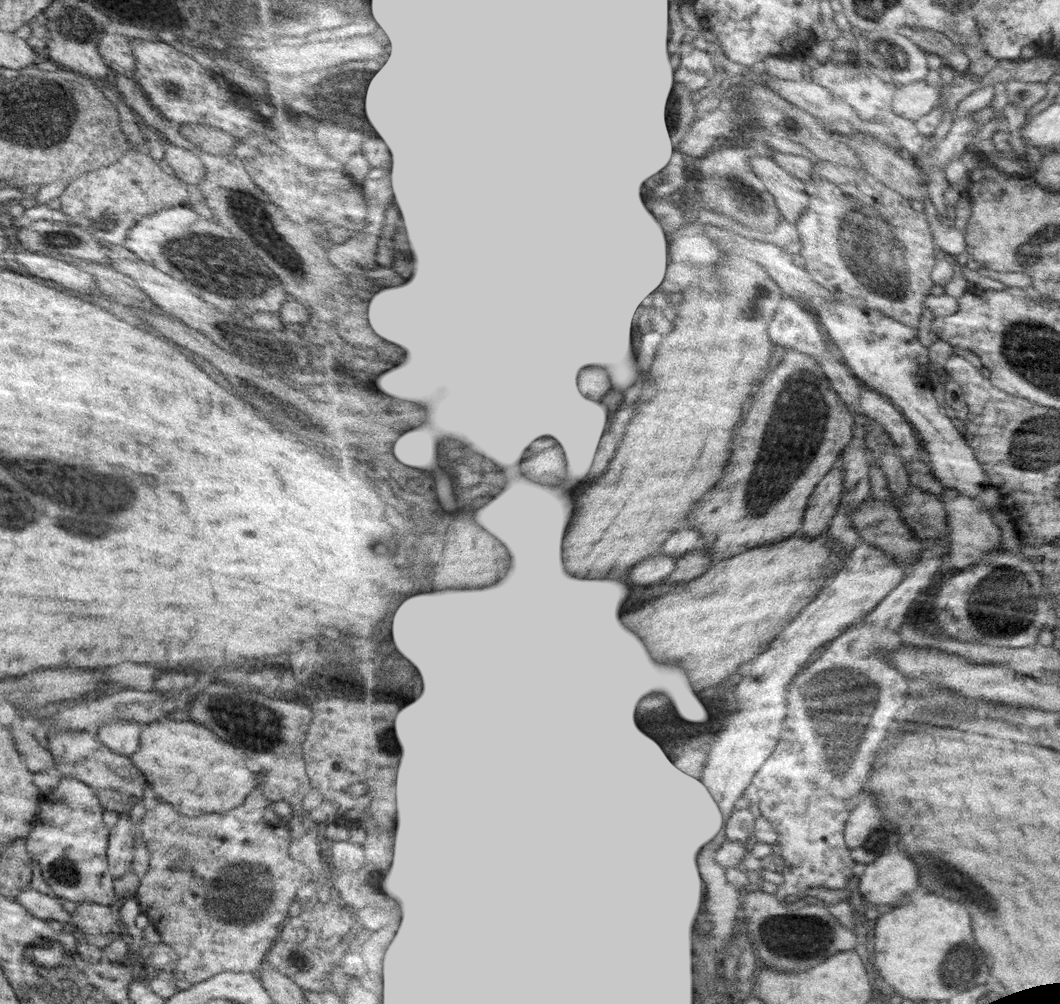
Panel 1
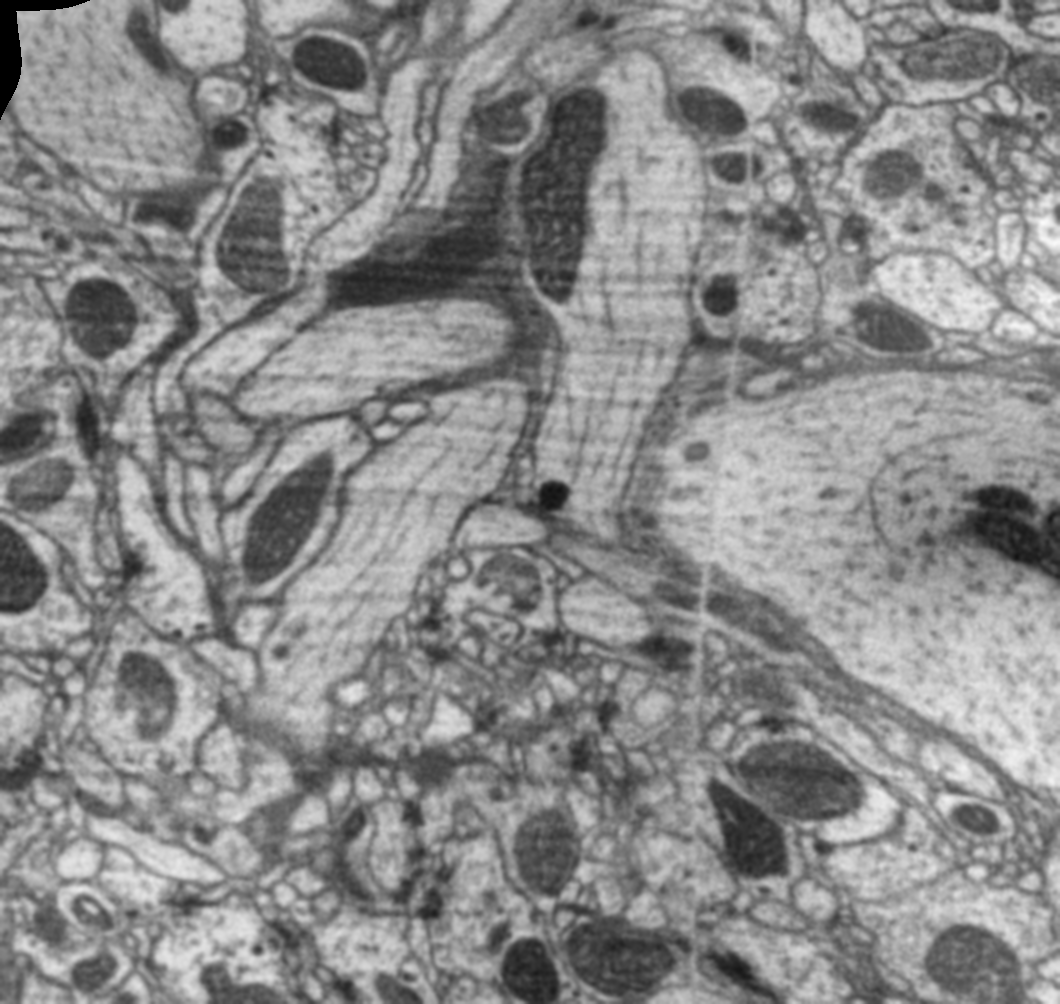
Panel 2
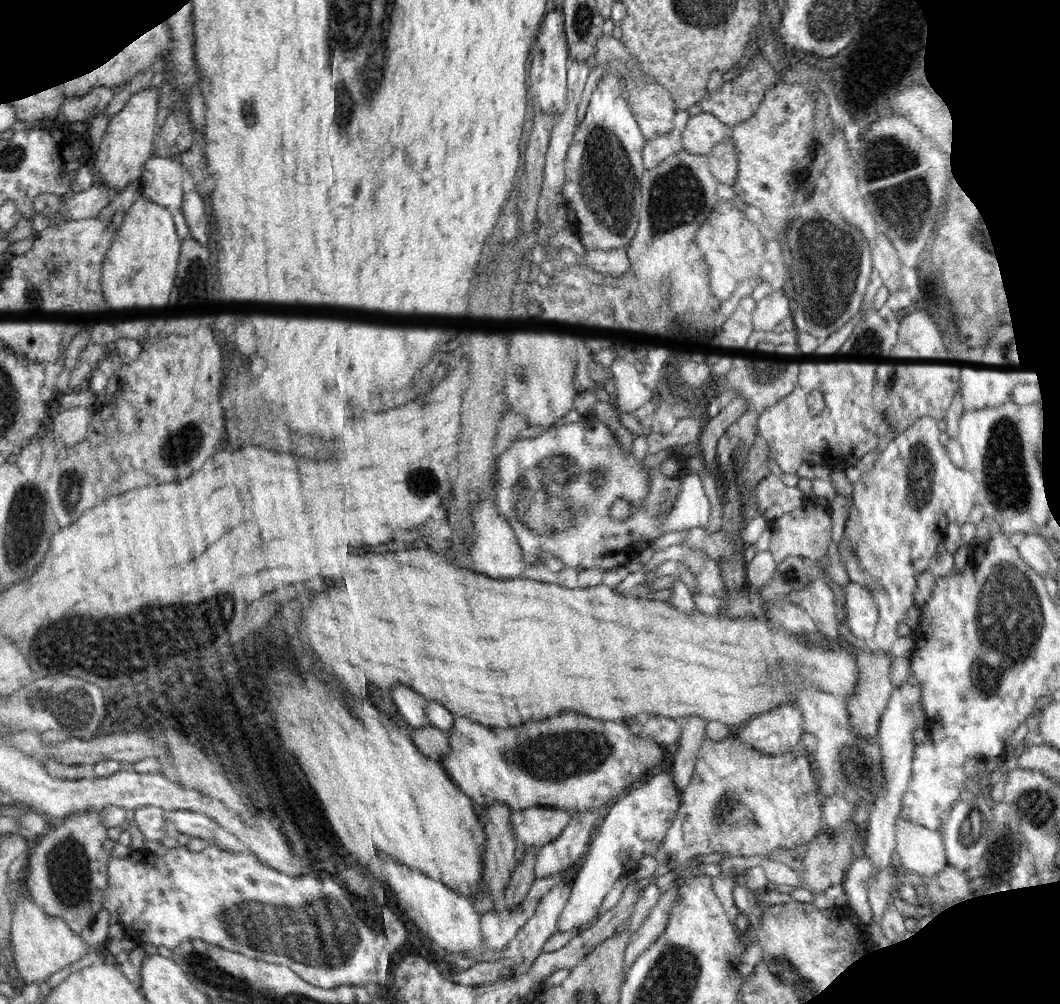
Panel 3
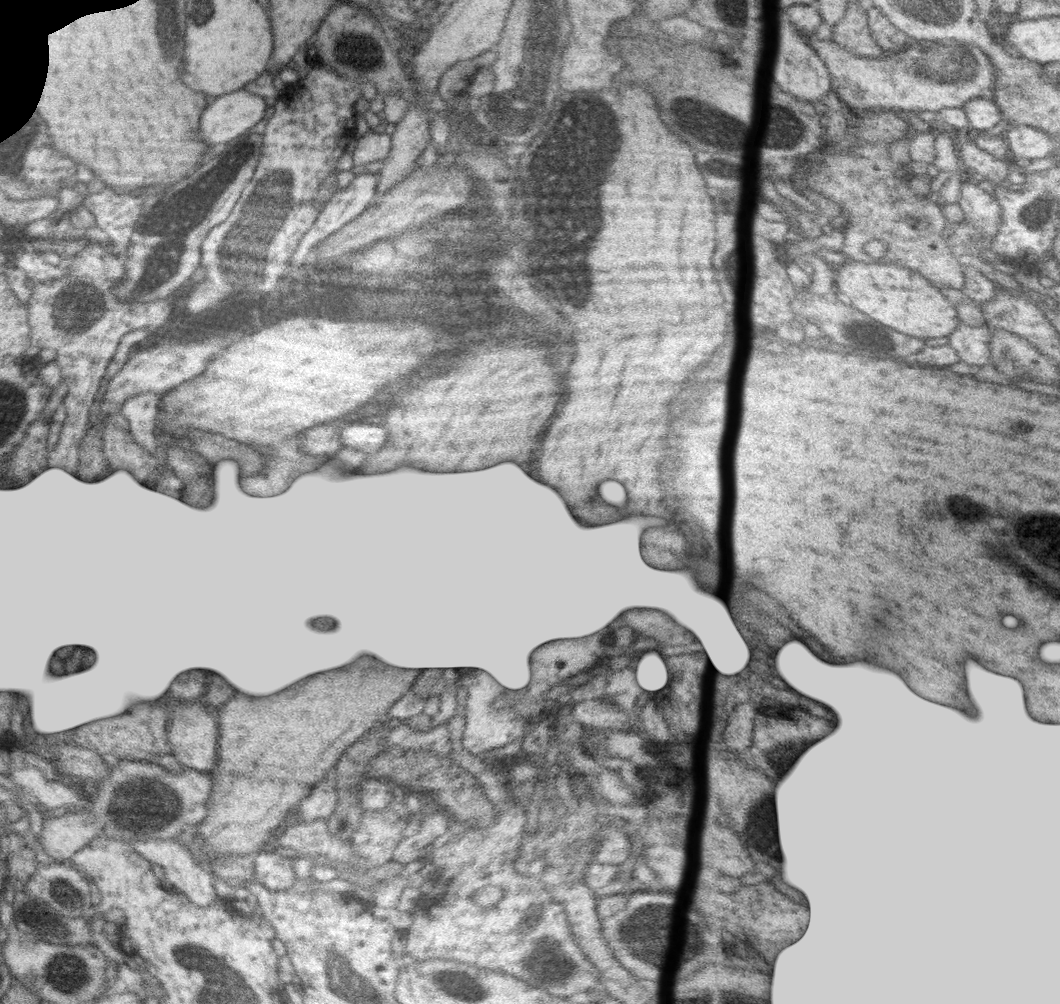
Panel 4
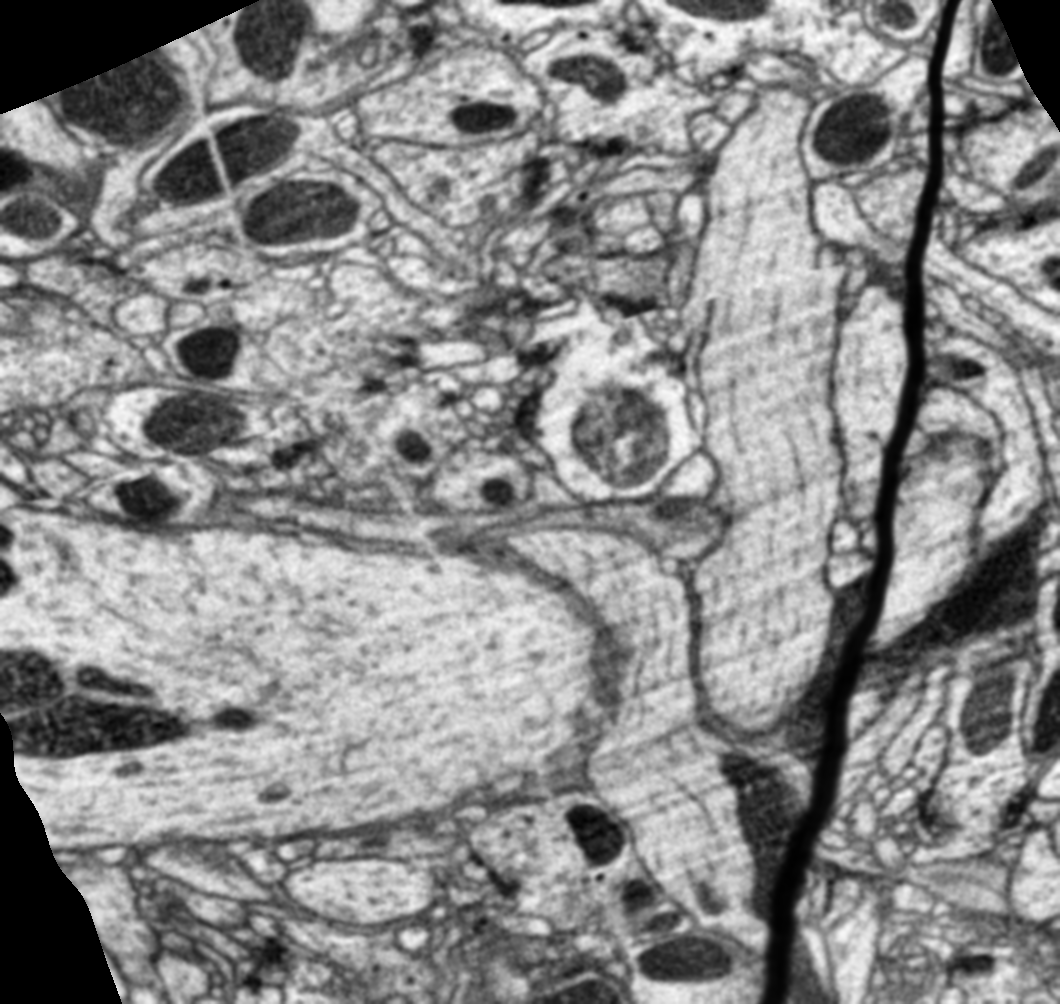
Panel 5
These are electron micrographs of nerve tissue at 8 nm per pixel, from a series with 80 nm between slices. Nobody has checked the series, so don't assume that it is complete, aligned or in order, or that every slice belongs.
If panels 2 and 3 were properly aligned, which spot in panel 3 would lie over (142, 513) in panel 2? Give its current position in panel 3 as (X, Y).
(583, 895)

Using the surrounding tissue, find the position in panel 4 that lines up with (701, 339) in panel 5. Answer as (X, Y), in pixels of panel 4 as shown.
(424, 674)

